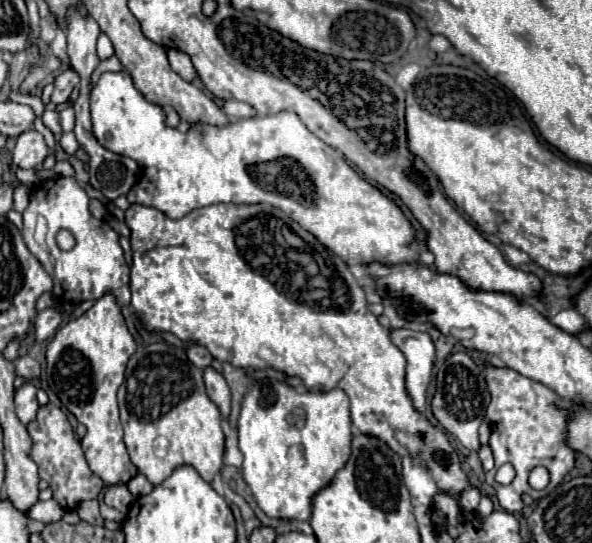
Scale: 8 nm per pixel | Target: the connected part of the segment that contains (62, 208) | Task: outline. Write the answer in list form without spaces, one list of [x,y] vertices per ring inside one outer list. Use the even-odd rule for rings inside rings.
[[[51,178],[39,182],[31,190],[31,202],[23,212],[23,238],[27,248],[39,258],[45,272],[53,280],[53,296],[59,304],[79,304],[85,300],[99,300],[105,294],[113,294],[121,306],[129,306],[129,266],[125,262],[123,248],[119,246],[119,234],[103,220],[97,220],[89,212],[89,196],[75,178]],[[37,216],[47,220],[47,244],[39,246],[33,238]],[[59,230],[69,230],[75,236],[71,250],[59,250],[55,236]]]

